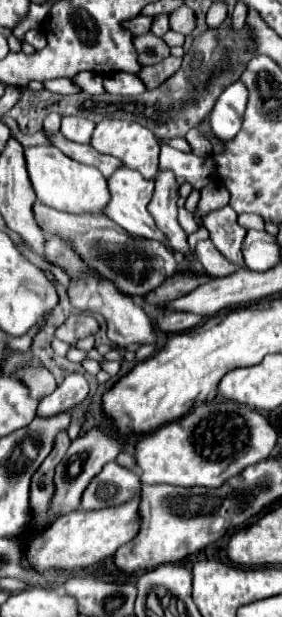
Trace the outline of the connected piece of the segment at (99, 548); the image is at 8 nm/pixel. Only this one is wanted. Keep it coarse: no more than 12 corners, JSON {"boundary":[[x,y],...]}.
{"boundary":[[140,495],[78,509],[28,547],[36,571],[108,559],[140,531]]}

